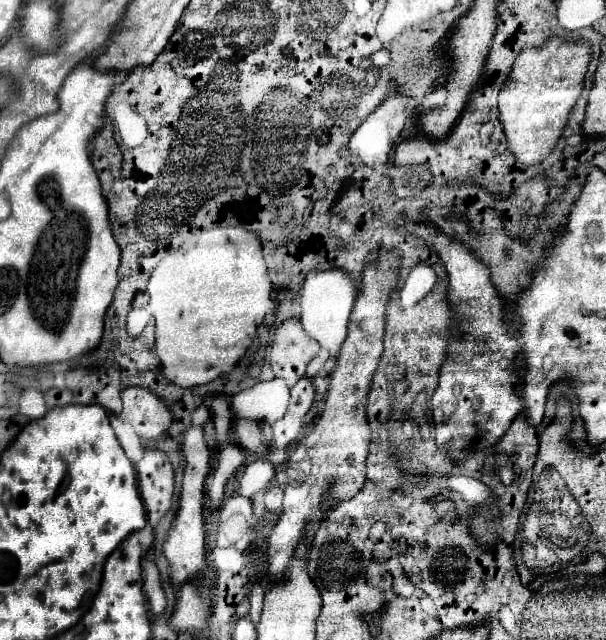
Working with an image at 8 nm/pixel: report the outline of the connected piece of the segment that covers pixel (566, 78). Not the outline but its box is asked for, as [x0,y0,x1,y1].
[500,37,590,165]

